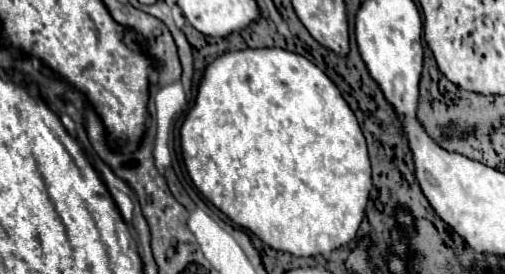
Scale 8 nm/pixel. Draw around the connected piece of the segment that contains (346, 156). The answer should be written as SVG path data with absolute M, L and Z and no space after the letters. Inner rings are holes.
M244 49L244 51L230 51L230 53L224 53L222 57L214 59L204 73L196 103L190 109L186 121L180 129L180 139L182 139L184 163L188 167L188 173L194 181L194 185L200 189L200 193L210 203L214 203L224 215L228 215L236 225L252 231L256 237L260 237L272 249L286 251L296 257L314 257L314 255L328 257L334 249L350 243L356 237L358 227L364 219L364 209L366 209L370 189L372 189L372 171L370 171L366 139L362 135L362 129L360 129L352 109L340 95L338 87L328 79L328 75L322 69L318 69L306 57L292 53L292 51L284 51L284 49Z

